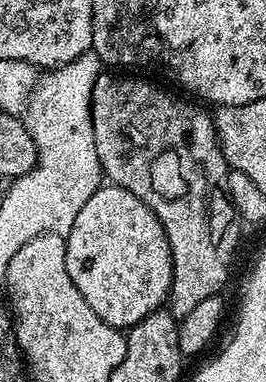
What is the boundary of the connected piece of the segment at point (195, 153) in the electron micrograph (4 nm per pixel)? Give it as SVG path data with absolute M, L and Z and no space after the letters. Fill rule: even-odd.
M101 74L92 91L92 129L100 170L111 183L130 190L130 194L146 202L158 218L172 255L172 285L166 308L173 316L182 318L206 298L221 295L232 272L232 259L240 244L240 228L236 225L238 213L227 184L228 159L220 149L213 117L209 113L207 116L199 103L191 99L179 100L151 84L156 83L151 79L135 80L132 74L116 75L120 76Z

